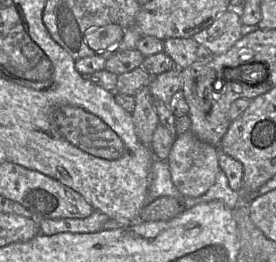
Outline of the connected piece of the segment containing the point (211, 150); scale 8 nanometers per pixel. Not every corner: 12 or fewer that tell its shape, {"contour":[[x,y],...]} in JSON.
{"contour":[[177,135],[167,160],[177,190],[204,195],[221,170],[218,147]]}

